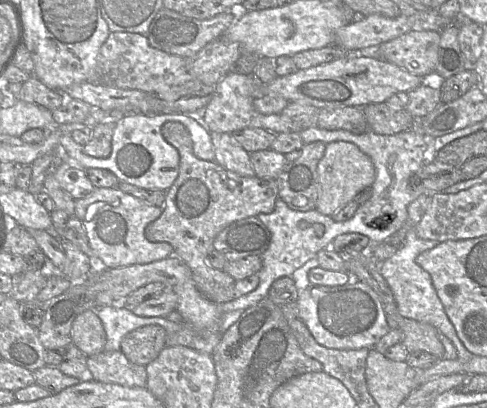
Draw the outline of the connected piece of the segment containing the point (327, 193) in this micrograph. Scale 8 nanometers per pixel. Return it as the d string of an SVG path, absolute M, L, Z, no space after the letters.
M334 141L326 144L324 156L318 164L319 197L316 210L332 216L346 206L365 189L370 189L376 177L376 169L370 157L355 144Z

